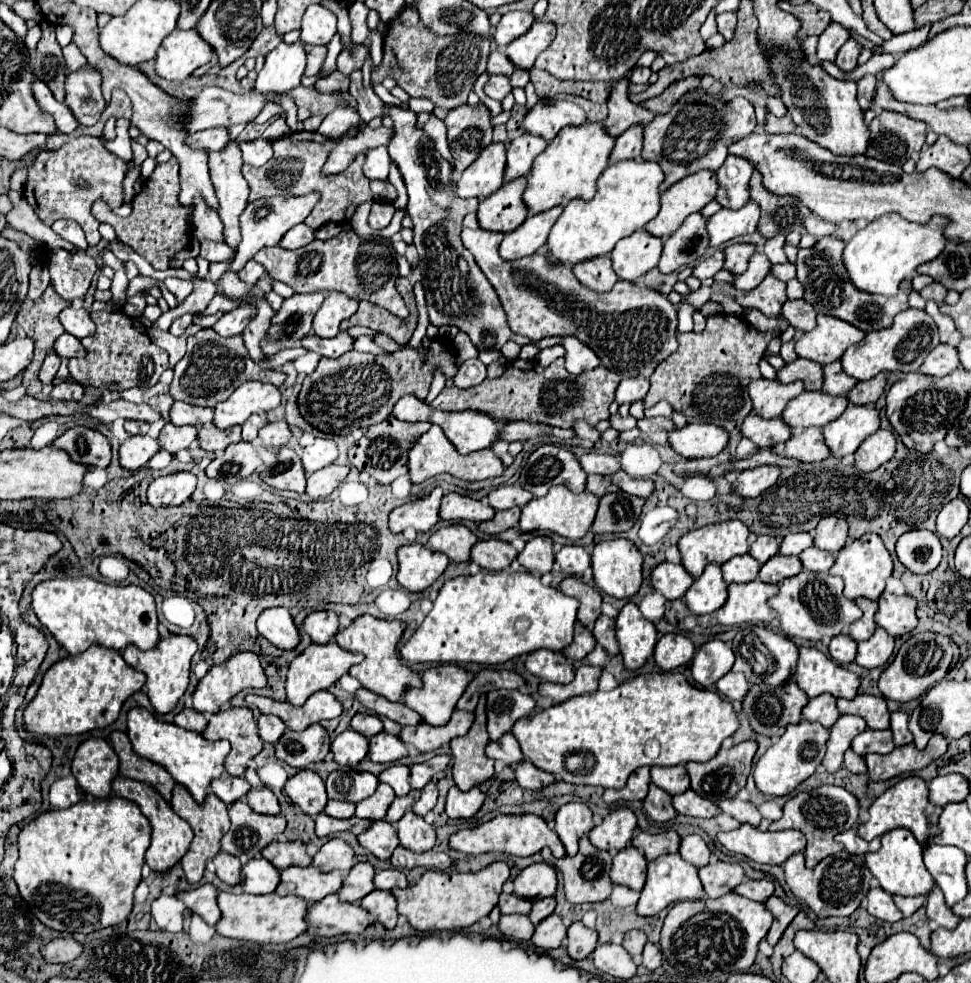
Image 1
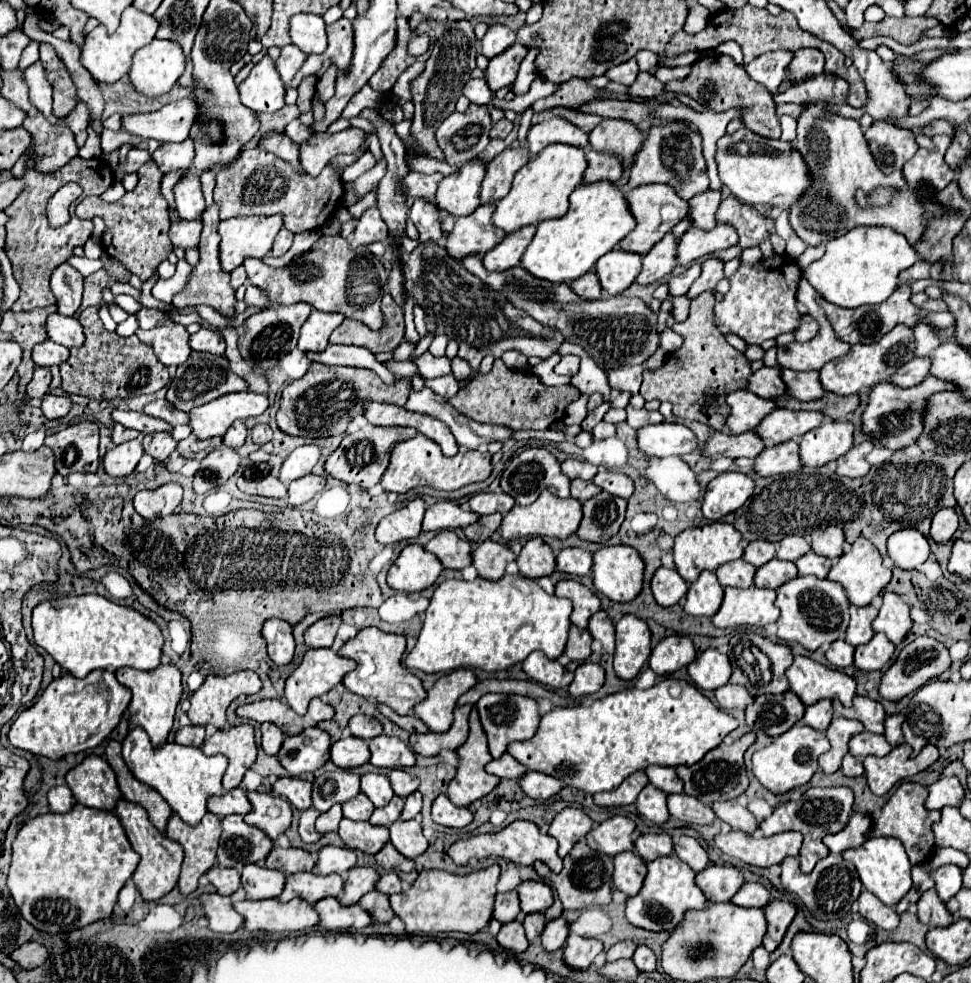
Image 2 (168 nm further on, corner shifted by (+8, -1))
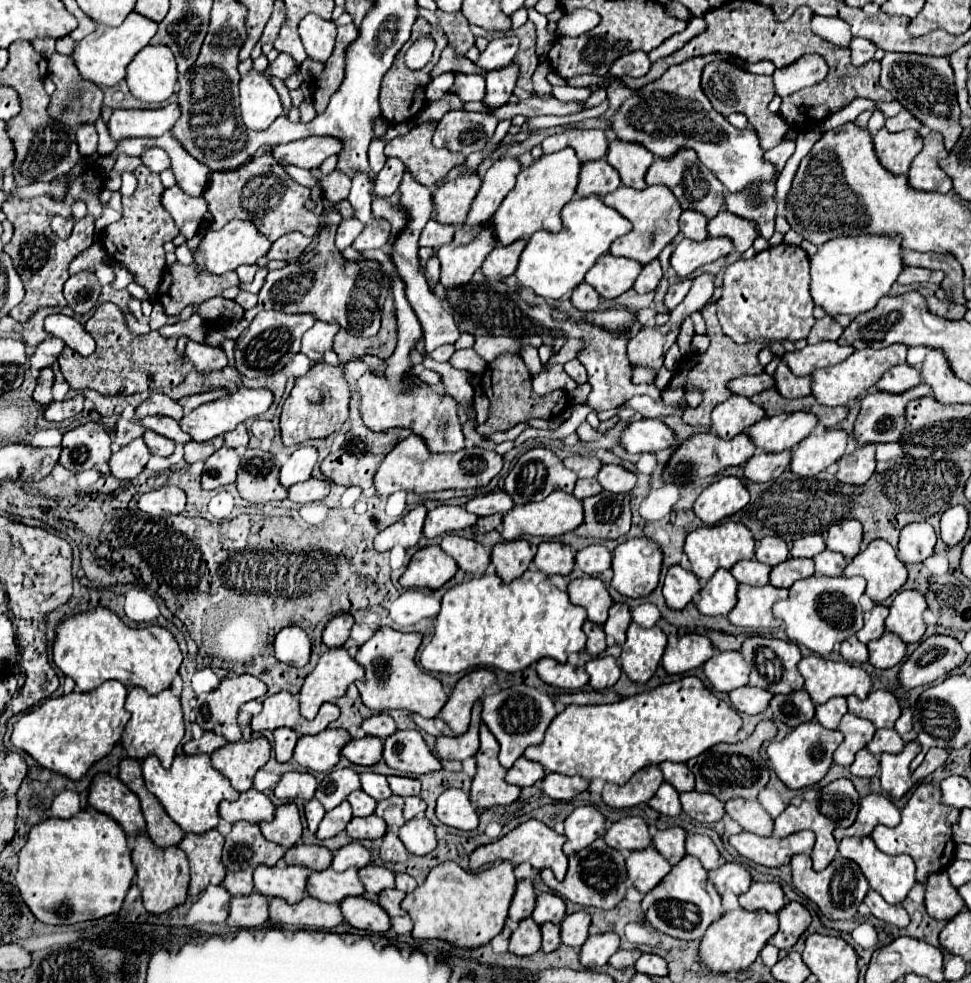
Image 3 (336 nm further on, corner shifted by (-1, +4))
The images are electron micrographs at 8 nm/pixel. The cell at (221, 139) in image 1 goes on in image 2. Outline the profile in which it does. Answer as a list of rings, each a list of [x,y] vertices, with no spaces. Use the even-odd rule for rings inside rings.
[[[189,137],[181,143],[163,143],[151,157],[163,173],[173,169],[187,169],[191,167],[191,161],[195,157],[195,147]]]

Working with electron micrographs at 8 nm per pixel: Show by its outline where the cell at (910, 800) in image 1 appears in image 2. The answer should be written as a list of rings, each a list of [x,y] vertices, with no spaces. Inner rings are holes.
[[[913,781],[901,783],[897,787],[897,791],[889,797],[889,801],[881,807],[881,811],[877,815],[873,815],[873,829],[869,831],[869,837],[879,837],[879,835],[881,837],[897,837],[905,845],[907,855],[913,865],[927,861],[935,847],[931,825],[941,819],[941,813],[925,809],[925,799],[927,799],[927,789],[923,785],[913,783]]]

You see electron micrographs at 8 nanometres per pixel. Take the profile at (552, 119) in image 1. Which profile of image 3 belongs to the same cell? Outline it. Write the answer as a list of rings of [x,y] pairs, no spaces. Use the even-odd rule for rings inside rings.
[[[566,130],[554,134],[542,142],[544,154],[554,154],[562,148],[574,148],[580,162],[590,162],[590,158],[604,158],[608,150],[608,138],[604,130]]]

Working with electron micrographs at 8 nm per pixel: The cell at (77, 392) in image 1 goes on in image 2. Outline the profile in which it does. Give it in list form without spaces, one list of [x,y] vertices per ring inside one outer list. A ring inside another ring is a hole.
[[[47,393],[43,397],[41,409],[43,409],[47,419],[65,417],[69,413],[69,409],[71,409],[71,397],[69,395],[51,395],[51,393]]]

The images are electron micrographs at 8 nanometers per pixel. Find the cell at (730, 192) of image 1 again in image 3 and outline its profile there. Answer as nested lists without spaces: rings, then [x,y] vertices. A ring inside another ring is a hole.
[[[684,210],[680,216],[680,232],[688,240],[694,240],[694,242],[702,242],[708,238],[706,224],[708,224],[706,216],[702,216],[700,212],[694,212],[694,210]]]

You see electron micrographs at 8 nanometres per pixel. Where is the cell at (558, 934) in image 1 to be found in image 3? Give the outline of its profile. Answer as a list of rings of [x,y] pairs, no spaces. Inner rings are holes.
[[[578,910],[570,916],[566,916],[560,924],[562,928],[562,944],[568,944],[572,948],[580,948],[586,938],[590,936],[590,914],[586,910]]]

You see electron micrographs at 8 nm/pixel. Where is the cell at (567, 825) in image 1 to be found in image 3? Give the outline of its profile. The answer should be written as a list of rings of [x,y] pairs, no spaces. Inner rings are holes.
[[[580,806],[564,820],[564,828],[564,836],[568,838],[564,854],[570,856],[606,834],[606,818],[592,806]]]

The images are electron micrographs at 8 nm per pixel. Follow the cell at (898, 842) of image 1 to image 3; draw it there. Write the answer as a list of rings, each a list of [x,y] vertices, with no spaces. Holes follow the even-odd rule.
[[[864,836],[864,838],[842,838],[842,842],[838,846],[838,852],[840,852],[842,858],[856,862],[860,866],[862,874],[866,876],[870,888],[880,892],[886,898],[886,902],[890,902],[890,904],[902,904],[902,900],[908,896],[908,892],[916,884],[916,868],[914,868],[912,858],[906,856],[906,854],[888,856],[888,854],[880,852],[870,836]]]

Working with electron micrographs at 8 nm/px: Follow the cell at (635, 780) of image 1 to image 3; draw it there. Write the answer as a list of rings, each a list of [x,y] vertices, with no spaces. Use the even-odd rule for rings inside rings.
[[[646,766],[638,770],[624,786],[606,784],[602,790],[602,798],[612,808],[630,808],[642,802],[648,802],[660,784],[664,782],[658,766]]]

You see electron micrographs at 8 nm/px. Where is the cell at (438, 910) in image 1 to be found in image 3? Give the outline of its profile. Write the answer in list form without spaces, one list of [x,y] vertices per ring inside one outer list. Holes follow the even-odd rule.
[[[456,862],[436,866],[426,882],[406,896],[402,908],[414,922],[412,938],[416,940],[446,940],[460,948],[480,948],[498,936],[508,918],[508,908],[516,892],[514,864],[500,862],[482,872],[462,870]]]

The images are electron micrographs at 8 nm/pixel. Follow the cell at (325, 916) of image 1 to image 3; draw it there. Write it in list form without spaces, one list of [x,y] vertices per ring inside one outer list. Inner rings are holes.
[[[346,898],[342,900],[340,908],[346,922],[358,930],[386,932],[390,928],[388,914],[378,904],[372,904],[368,898]]]

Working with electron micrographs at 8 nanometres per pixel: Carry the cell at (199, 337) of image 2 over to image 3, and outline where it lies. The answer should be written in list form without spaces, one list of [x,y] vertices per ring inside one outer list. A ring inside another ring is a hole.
[[[188,342],[184,356],[192,362],[198,374],[210,374],[214,370],[222,370],[228,364],[228,358],[222,348],[198,342]]]

